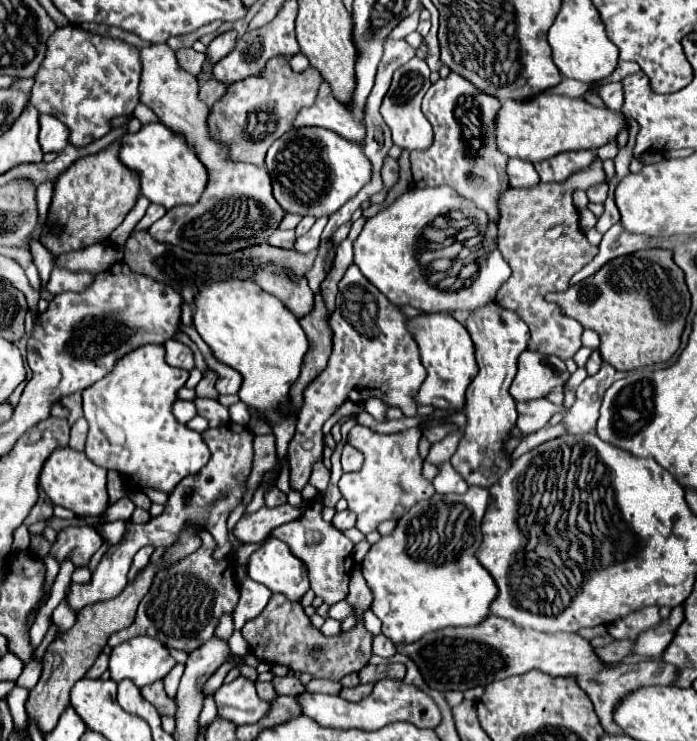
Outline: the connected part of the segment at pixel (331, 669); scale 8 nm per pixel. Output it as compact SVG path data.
M361 563L350 576L349 593L346 601L355 607L357 625L349 633L339 633L335 637L325 637L319 629L311 625L311 619L305 615L301 603L285 601L285 597L273 595L267 607L241 629L241 635L249 643L253 655L265 663L287 665L295 673L311 673L315 679L333 679L339 681L349 673L357 673L371 659L371 639L373 635L363 627L363 613L371 608L371 591L361 573Z

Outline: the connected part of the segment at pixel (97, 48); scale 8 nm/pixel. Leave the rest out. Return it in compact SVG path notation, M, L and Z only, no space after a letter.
M79 25L59 27L47 39L45 59L33 77L31 103L39 113L49 113L63 121L71 131L69 141L83 147L111 129L109 119L133 113L139 105L139 75L141 63L137 47L89 33Z

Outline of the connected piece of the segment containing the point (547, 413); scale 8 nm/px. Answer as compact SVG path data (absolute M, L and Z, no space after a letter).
M539 399L539 401L525 401L525 403L517 403L517 427L523 433L535 433L537 429L545 427L547 421L551 419L551 415L559 411L553 403L549 403L547 399Z

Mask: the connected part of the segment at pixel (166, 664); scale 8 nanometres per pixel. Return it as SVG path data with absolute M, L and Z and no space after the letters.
M145 635L131 637L129 641L113 647L109 657L109 671L113 681L119 683L127 677L139 687L163 679L171 665L175 665L175 659L169 657L167 647Z

